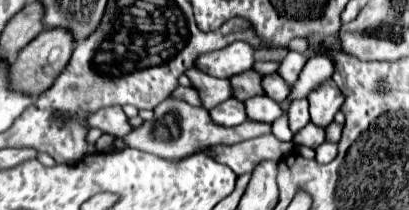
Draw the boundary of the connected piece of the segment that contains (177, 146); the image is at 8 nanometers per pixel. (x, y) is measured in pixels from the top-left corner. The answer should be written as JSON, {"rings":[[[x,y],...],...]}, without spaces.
{"rings":[[[173,96],[163,100],[153,112],[155,112],[153,120],[143,122],[139,128],[135,128],[131,132],[131,136],[127,136],[125,143],[122,140],[116,140],[112,151],[119,152],[127,144],[131,148],[155,154],[159,158],[175,160],[175,158],[183,158],[187,154],[193,154],[197,150],[205,150],[205,148],[215,146],[215,144],[237,144],[237,142],[243,142],[247,138],[257,138],[257,136],[263,136],[263,134],[271,132],[271,124],[253,122],[253,120],[247,120],[247,122],[243,122],[243,124],[239,124],[235,128],[219,126],[219,124],[215,124],[211,120],[211,116],[209,116],[209,112],[205,108],[193,108],[185,100],[173,98]]]}

